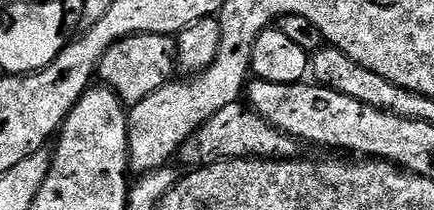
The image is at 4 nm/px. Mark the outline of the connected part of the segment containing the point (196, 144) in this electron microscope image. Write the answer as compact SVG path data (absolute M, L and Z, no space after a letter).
M242 101L229 104L225 108L221 108L221 112L217 112L208 122L204 122L182 146L179 147L177 162L187 166L183 168L198 168L207 166L211 162L224 162L227 158L298 158L301 154L301 146L296 139L291 138L287 134L282 134L277 128L273 128L273 124L269 124L255 110L245 108Z

